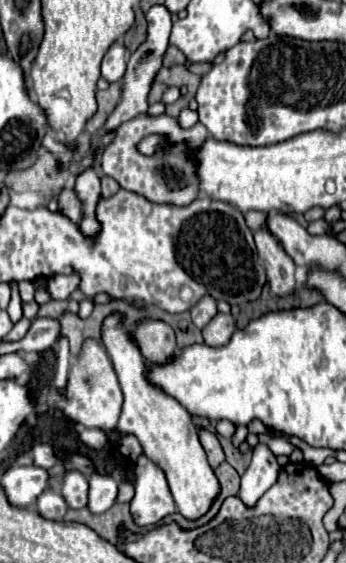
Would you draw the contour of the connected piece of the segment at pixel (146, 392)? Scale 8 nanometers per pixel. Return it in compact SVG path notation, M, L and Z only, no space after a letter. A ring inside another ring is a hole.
M112 314L104 320L102 342L108 350L120 388L124 392L118 432L134 434L140 440L144 456L164 470L178 512L188 520L198 520L210 510L216 496L220 494L220 482L206 460L206 452L198 440L198 430L192 424L190 412L178 400L164 394L146 380L148 362L128 336L128 330L120 328L120 316Z

